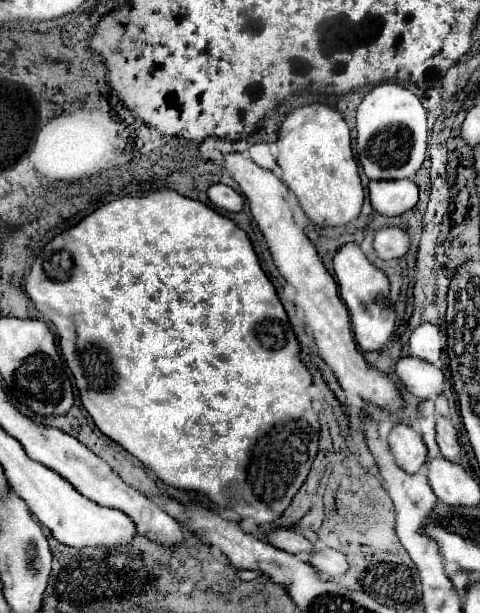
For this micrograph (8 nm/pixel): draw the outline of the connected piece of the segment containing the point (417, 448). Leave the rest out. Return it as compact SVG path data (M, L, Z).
M396 424L388 436L388 444L392 446L392 454L404 470L420 470L420 466L426 462L428 452L422 436L408 424Z

